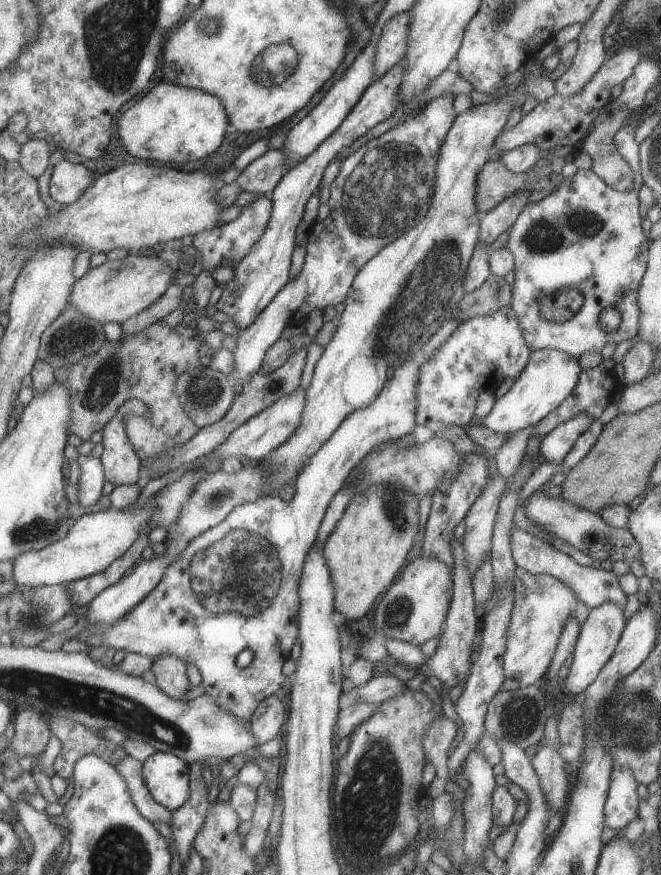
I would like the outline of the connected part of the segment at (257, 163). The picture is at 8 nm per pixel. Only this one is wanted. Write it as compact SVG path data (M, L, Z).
M267 149L240 171L236 181L239 188L245 192L268 195L288 170L283 150Z

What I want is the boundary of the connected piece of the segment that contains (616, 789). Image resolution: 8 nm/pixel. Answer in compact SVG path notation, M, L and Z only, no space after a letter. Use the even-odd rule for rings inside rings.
M612 768L603 807L604 828L619 832L637 816L637 782L629 768Z

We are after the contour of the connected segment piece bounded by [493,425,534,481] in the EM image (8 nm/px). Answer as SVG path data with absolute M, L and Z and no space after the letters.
M526 426L521 430L507 434L507 440L493 453L496 470L507 481L517 470L519 462L523 460L526 451L526 442L533 434L534 426Z

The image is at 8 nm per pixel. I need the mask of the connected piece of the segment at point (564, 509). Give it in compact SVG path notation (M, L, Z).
M538 488L519 506L523 509L525 518L531 523L563 542L568 542L593 560L610 560L612 563L625 560L630 563L639 558L639 547L627 529L609 526L597 514L577 508L569 500L563 500L561 495L550 497Z

